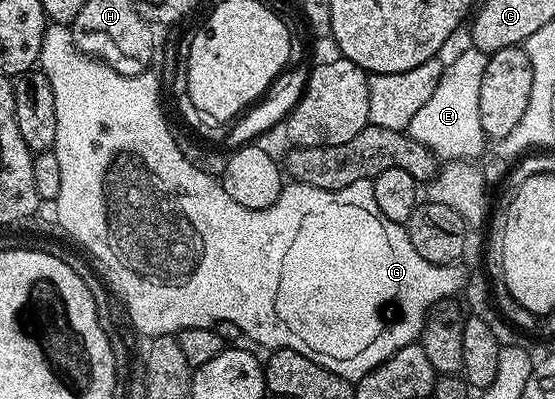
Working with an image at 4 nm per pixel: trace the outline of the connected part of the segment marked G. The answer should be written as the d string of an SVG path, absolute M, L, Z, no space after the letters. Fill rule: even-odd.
M63 25L48 26L38 66L53 85L57 117L57 141L53 150L57 162L61 164L61 193L53 201L55 215L69 238L76 239L92 260L95 258L97 262L107 266L108 273L123 290L123 299L127 302L127 315L131 318L132 325L141 334L147 335L146 337L169 335L194 327L211 327L221 321L233 321L233 325L237 325L237 329L241 329L248 340L251 338L253 342L267 347L266 349L293 349L309 357L309 361L317 361L317 365L325 365L325 369L354 381L377 369L377 365L393 357L397 349L416 342L423 332L423 323L432 308L462 289L463 282L467 279L462 266L425 261L425 257L421 257L421 253L413 249L413 241L409 241L406 226L384 219L381 209L377 209L377 197L373 197L373 182L362 179L353 181L353 185L345 189L330 191L291 181L284 186L271 207L256 211L245 209L245 205L237 205L237 201L233 201L233 197L225 193L218 178L195 168L178 149L176 132L167 128L167 119L163 116L163 103L159 100L159 79L154 75L154 70L148 69L139 75L121 75L98 59L76 51L75 43L71 40L71 32ZM391 299L393 305L397 305L397 311L379 311L379 307L391 303Z

